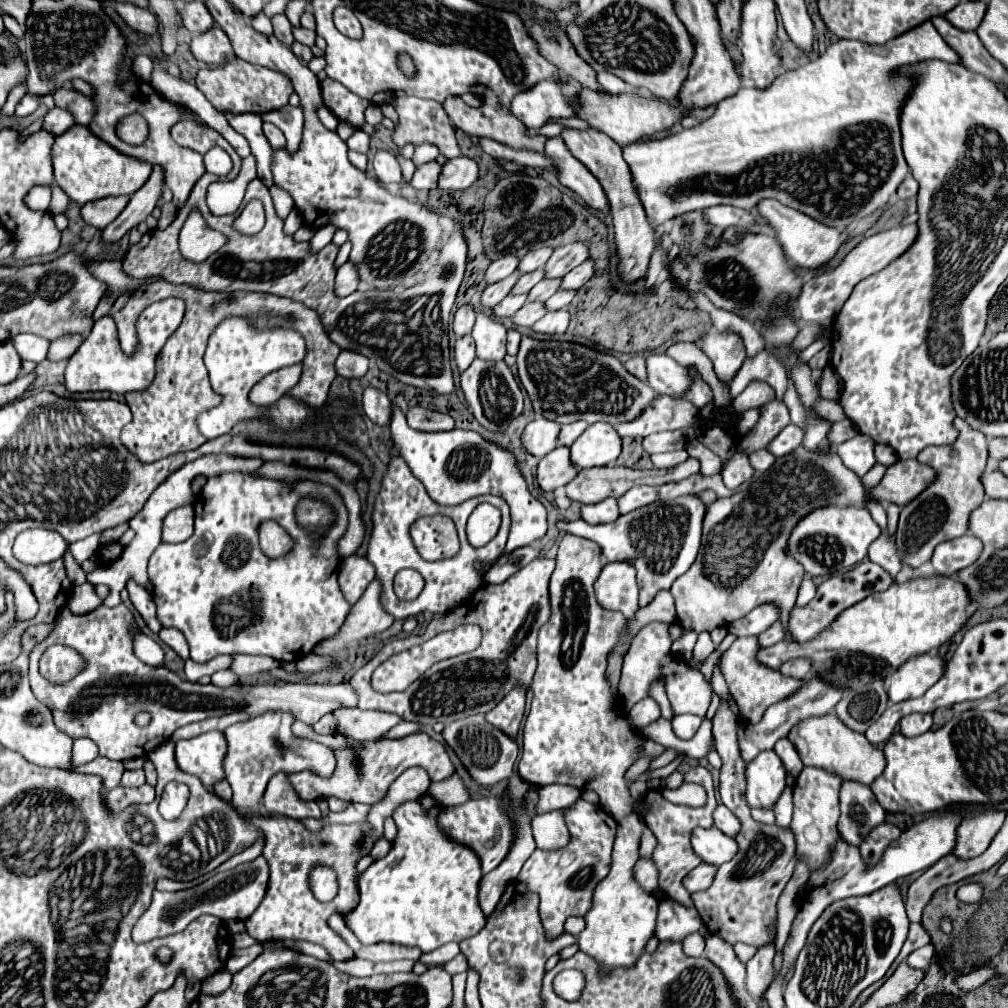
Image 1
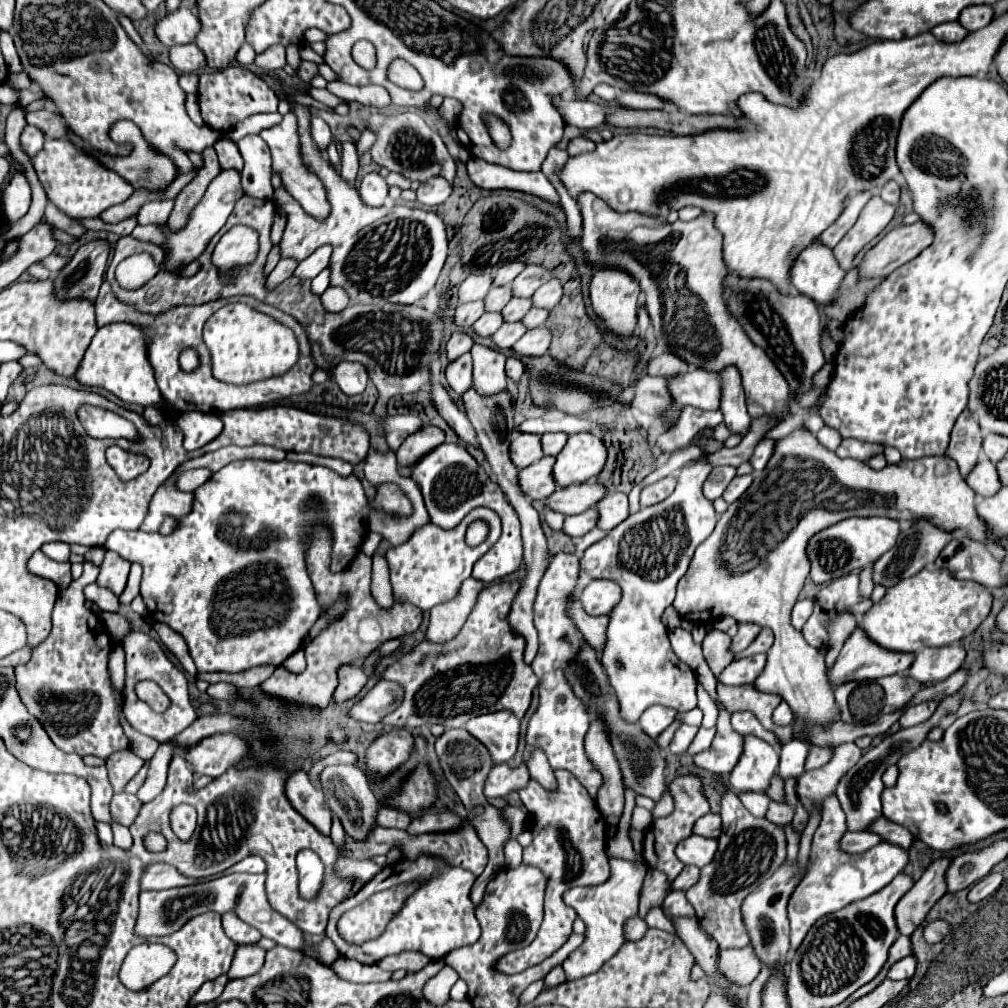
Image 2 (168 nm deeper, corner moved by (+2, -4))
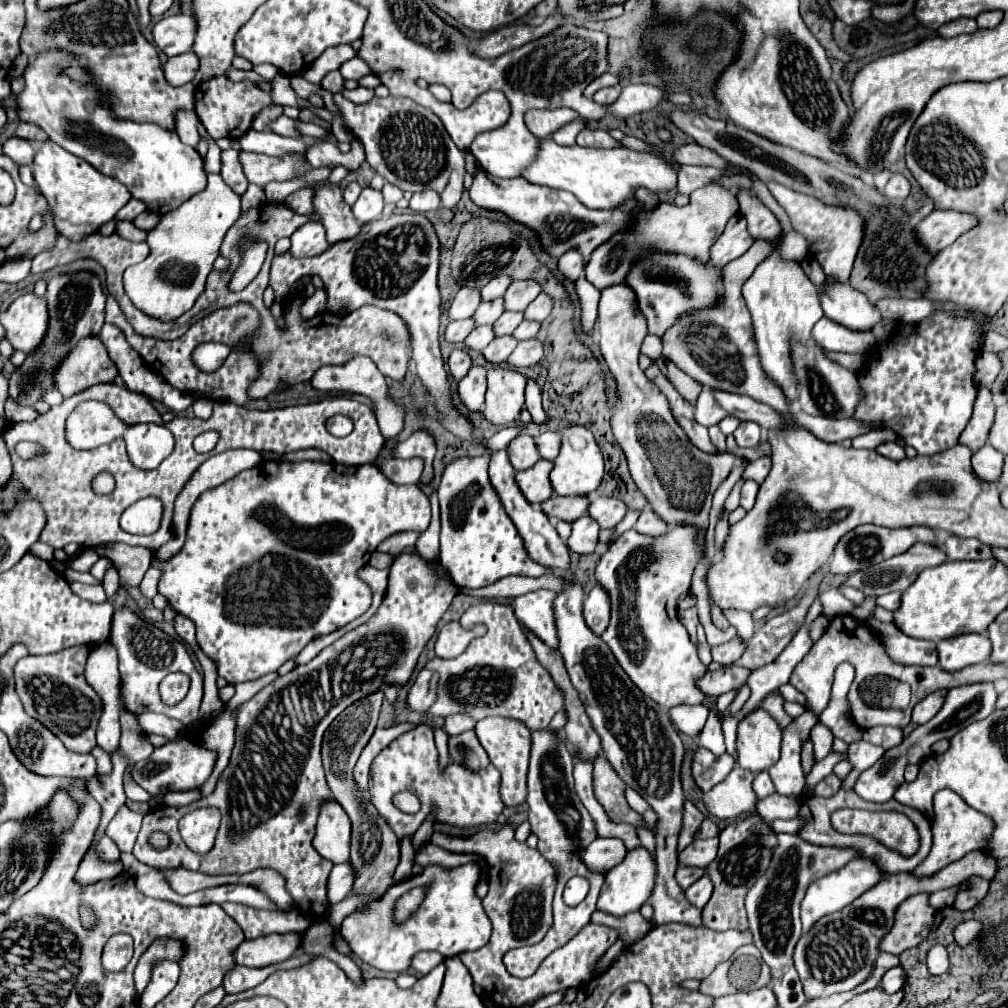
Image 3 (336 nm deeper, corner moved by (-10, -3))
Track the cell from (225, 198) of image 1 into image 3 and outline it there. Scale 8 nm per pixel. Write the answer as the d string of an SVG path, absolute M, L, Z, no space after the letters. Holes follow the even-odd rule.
M208 173L208 187L182 203L178 209L162 215L162 221L148 233L150 255L124 271L124 291L142 313L162 319L164 323L178 319L202 295L214 259L220 253L226 231L240 215L240 195L236 195L220 175Z

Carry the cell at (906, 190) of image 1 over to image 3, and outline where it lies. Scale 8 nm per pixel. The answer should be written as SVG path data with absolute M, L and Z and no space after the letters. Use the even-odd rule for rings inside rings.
M894 173L892 179L884 187L884 193L888 197L894 197L894 199L906 199L908 193L910 193L910 183L908 183L908 179L904 175Z

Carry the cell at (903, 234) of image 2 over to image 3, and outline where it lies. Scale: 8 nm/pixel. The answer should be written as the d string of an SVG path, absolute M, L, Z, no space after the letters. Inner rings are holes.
M934 209L916 225L916 235L928 251L938 253L976 225L978 219L974 219L974 215L970 213Z

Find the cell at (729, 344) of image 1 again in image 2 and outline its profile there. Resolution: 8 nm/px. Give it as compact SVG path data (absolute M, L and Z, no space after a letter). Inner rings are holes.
M726 366L722 372L718 372L718 380L722 384L720 410L724 414L724 424L730 428L730 432L746 434L750 426L750 414L746 412L746 396L742 392L738 370Z

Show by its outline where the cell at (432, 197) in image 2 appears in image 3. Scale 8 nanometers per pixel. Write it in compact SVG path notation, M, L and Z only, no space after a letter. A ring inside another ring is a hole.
M436 191L414 193L410 199L410 205L408 205L408 209L414 213L428 213L428 211L434 211L438 207L440 207L440 197Z

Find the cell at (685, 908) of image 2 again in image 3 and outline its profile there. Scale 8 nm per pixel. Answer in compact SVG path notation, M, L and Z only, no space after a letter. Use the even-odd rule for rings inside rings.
M702 875L690 889L686 889L686 899L698 909L702 909L708 903L710 895L712 895L712 881L708 875Z

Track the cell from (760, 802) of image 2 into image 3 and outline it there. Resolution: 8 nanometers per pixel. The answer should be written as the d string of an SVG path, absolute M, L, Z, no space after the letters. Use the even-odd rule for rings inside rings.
M760 771L754 779L754 791L758 795L758 799L764 799L768 795L774 793L774 785L772 785L772 779L768 775L768 771Z

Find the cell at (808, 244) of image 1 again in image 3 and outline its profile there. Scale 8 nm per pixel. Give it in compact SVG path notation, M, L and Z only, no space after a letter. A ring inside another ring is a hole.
M828 279L822 287L822 309L828 319L850 329L850 331L870 331L880 319L880 311L856 291L850 283L838 283Z

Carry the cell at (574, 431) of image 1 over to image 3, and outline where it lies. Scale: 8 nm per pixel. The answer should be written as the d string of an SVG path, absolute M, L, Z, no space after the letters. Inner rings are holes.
M546 431L546 433L540 433L536 439L536 447L538 447L538 453L542 459L548 459L548 461L554 461L558 451L560 451L560 435L556 431Z

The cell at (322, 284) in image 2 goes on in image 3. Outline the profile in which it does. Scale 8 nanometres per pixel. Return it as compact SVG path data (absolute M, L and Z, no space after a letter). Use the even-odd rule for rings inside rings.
M316 289L316 293L306 299L300 307L300 313L302 313L302 319L312 319L316 317L318 313L322 313L326 307L326 291L324 289Z

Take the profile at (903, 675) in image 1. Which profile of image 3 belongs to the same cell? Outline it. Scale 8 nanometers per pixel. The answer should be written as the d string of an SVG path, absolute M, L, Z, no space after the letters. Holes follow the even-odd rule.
M958 635L958 639L942 639L938 643L940 667L946 671L960 671L968 665L990 659L990 639L984 635Z

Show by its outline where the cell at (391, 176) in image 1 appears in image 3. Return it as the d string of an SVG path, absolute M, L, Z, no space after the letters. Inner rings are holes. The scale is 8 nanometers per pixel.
M370 187L362 189L358 201L352 205L352 213L358 219L360 225L366 225L370 221L376 221L382 215L384 209L384 201L382 201L382 193L374 191Z

